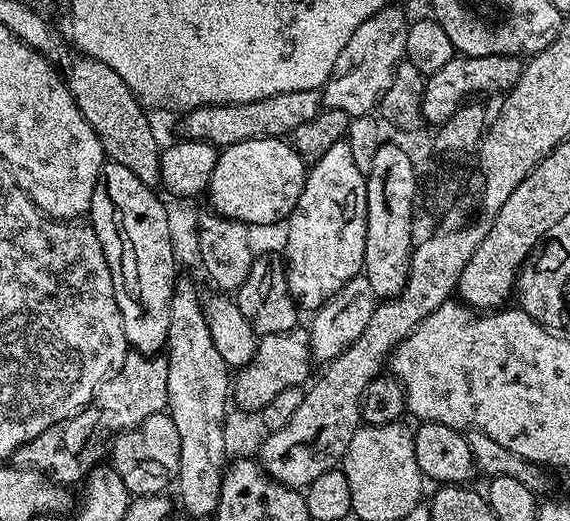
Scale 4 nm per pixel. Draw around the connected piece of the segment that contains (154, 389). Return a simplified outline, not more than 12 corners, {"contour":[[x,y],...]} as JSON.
{"contour":[[127,352],[64,429],[74,455],[106,439],[168,402],[167,360]]}

